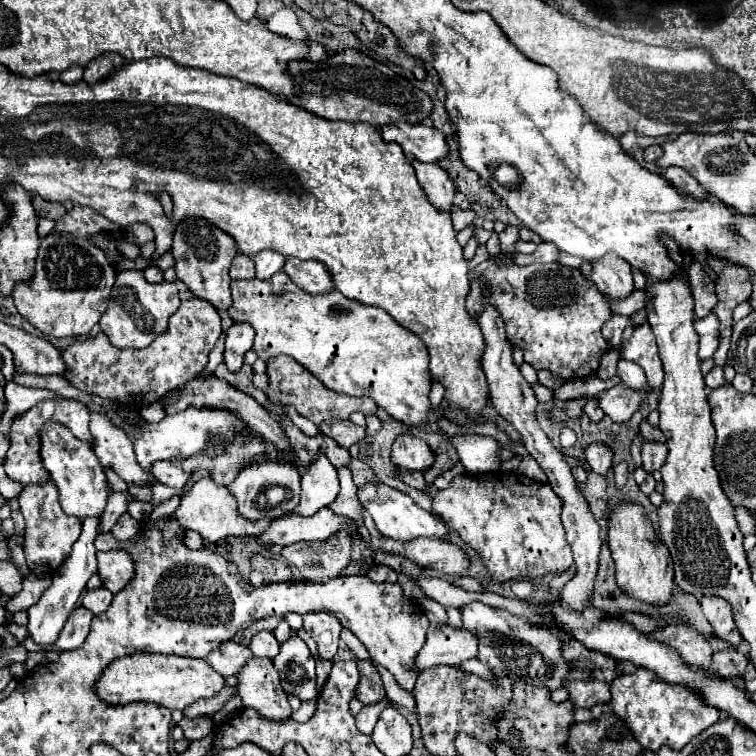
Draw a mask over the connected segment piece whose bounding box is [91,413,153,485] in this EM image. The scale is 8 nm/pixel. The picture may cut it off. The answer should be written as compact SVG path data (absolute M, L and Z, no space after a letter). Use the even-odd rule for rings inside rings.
M91 413L91 435L95 437L93 451L103 467L111 467L125 483L145 485L153 481L135 461L133 443L127 433L115 427L105 415Z

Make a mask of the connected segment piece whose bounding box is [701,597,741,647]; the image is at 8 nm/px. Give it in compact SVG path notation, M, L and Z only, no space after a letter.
M703 597L701 609L703 609L705 617L709 619L709 623L713 625L715 635L723 637L733 647L739 647L741 633L737 631L737 625L735 625L735 619L731 613L731 605L727 605L727 601L723 601L721 597Z

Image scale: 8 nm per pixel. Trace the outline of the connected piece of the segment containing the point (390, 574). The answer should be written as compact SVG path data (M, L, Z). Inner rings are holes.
M378 565L371 568L367 576L377 583L380 582L390 582L397 583L398 582L398 573L394 571L391 567L385 565Z

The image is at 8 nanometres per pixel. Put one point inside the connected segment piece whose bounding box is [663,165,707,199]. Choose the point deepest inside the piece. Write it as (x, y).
(680, 178)

